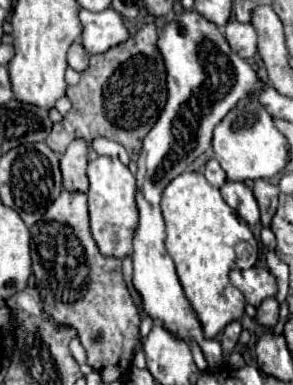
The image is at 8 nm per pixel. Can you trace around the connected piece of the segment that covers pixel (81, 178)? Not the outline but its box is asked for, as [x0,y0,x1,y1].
[61,138,89,192]

